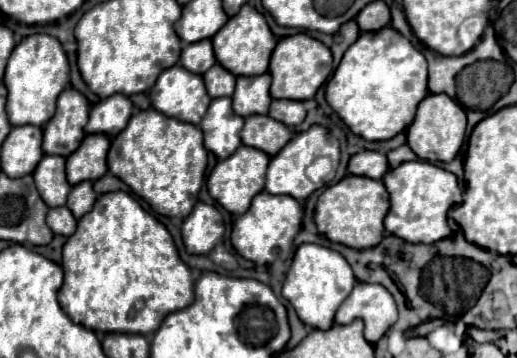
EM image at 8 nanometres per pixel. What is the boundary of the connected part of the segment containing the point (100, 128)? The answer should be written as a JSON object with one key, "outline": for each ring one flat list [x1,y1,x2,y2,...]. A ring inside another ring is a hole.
{"outline":[[125,94,109,96,91,108,87,134,103,132,105,136,113,138,127,126,131,114,133,114,133,104]]}

